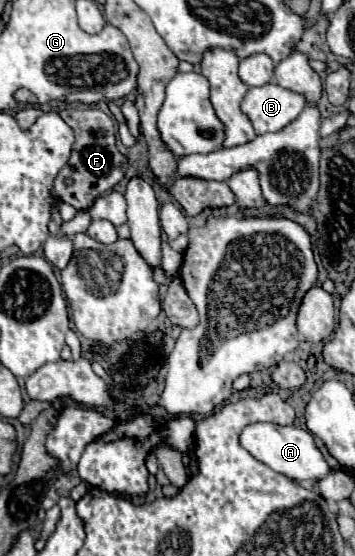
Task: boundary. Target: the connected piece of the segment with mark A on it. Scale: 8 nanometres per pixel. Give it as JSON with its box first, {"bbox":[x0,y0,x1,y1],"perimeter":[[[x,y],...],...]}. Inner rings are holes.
{"bbox":[241,423,331,481],"perimeter":[[[257,423],[257,425],[249,425],[243,429],[241,433],[241,445],[261,463],[269,465],[273,471],[283,473],[291,479],[297,481],[321,481],[323,477],[329,475],[331,467],[327,465],[323,453],[317,449],[315,439],[309,431],[299,429],[299,427],[281,427],[281,425],[273,425],[273,423]]]}

